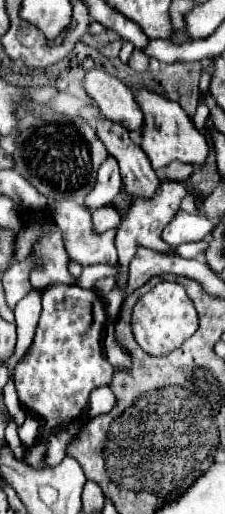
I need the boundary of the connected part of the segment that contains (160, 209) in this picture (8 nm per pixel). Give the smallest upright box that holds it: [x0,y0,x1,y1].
[116,182,186,288]

